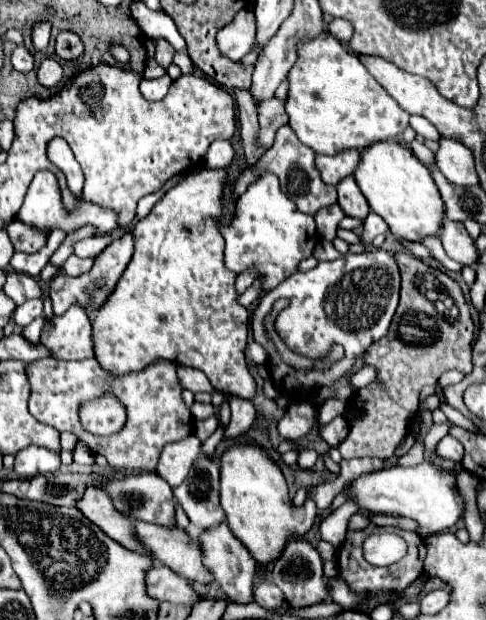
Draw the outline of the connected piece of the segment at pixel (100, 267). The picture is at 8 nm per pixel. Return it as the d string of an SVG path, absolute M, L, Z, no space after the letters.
M131 233L125 235L121 241L111 243L97 259L89 273L81 275L81 277L67 277L63 273L59 273L51 285L49 285L49 297L53 301L53 313L55 315L63 315L73 303L81 303L81 307L91 307L91 315L97 307L101 307L101 303L107 299L107 295L113 291L117 279L121 277L121 273L125 271L127 263L131 261L133 255L133 239Z

